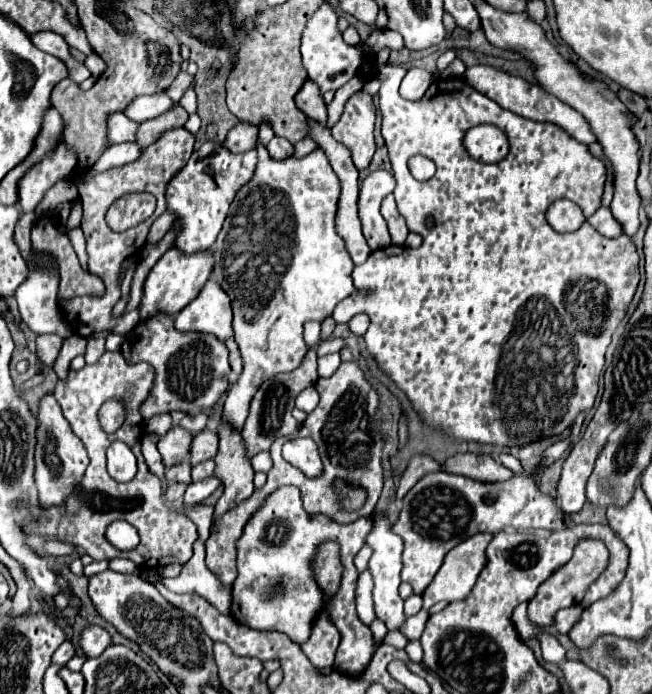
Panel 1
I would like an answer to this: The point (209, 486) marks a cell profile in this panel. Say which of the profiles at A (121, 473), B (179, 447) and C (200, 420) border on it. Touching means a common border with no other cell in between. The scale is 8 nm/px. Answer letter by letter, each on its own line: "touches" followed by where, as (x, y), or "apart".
A: apart
B: apart
C: apart

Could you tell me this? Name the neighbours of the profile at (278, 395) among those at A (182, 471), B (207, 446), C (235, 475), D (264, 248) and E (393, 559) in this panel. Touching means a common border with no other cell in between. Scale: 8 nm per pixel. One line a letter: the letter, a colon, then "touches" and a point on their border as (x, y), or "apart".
A: apart
B: apart
C: touches (244, 446)
D: touches (268, 379)
E: apart

